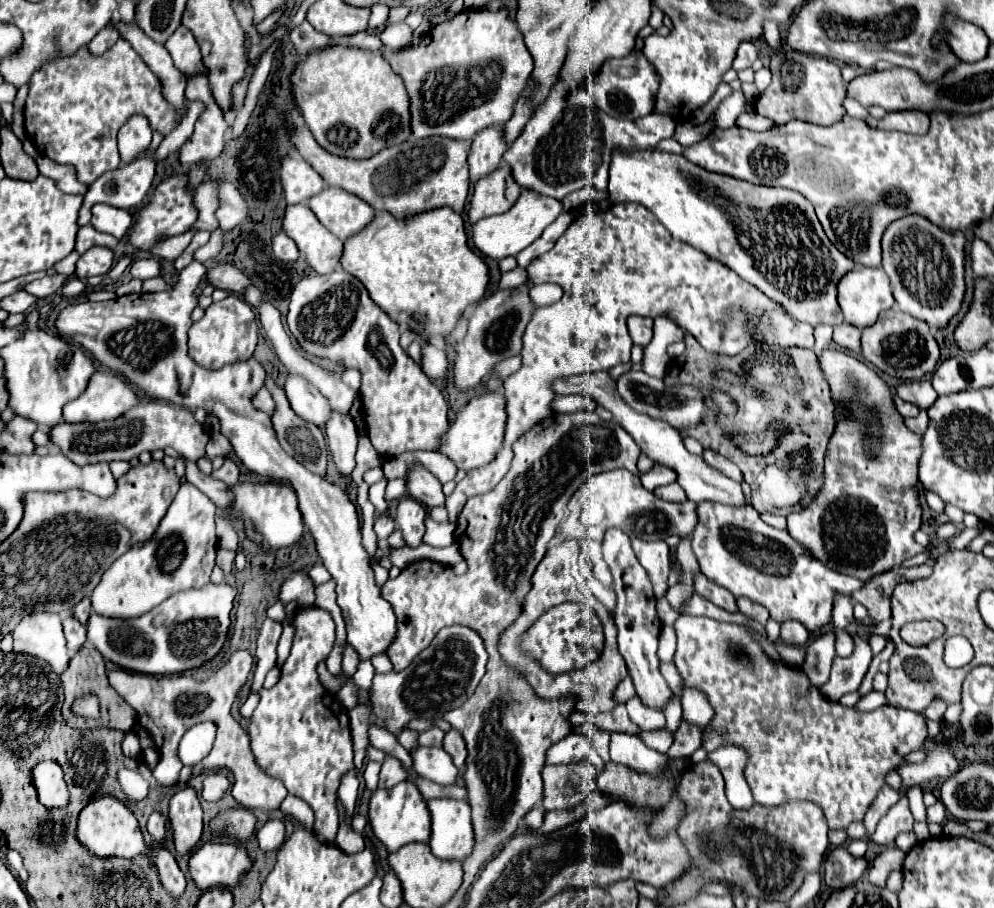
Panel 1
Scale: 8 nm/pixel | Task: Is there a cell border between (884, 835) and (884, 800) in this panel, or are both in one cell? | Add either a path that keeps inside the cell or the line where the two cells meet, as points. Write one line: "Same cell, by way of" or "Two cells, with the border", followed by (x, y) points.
Two cells, with the border (869, 837), (874, 835), (882, 816), (885, 816), (888, 810), (898, 802), (901, 795)

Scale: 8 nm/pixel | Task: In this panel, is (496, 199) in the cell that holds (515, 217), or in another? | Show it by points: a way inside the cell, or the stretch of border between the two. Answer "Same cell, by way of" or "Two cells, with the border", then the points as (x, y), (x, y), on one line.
Two cells, with the border (473, 225), (482, 218), (507, 212), (516, 203), (523, 189)

